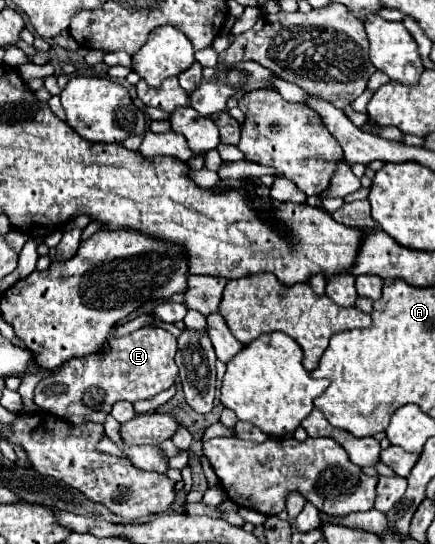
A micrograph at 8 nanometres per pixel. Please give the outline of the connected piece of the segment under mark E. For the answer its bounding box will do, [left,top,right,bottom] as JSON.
[35,326,177,418]

